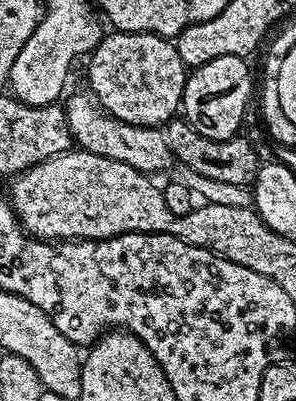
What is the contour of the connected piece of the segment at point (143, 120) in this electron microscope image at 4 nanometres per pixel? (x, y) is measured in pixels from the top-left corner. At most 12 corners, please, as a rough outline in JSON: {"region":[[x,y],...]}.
{"region":[[112,30],[91,52],[94,102],[171,123],[189,69],[161,35]]}

